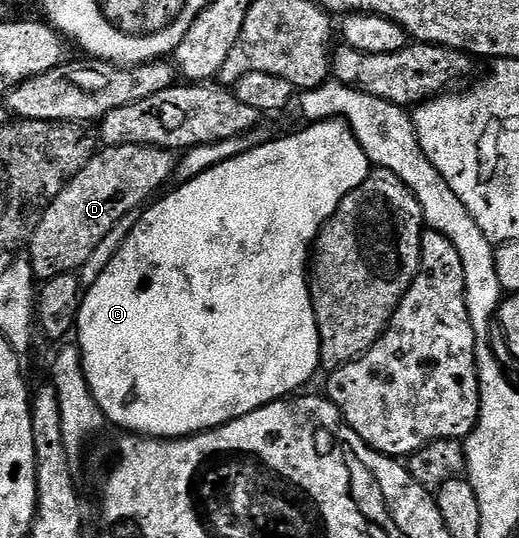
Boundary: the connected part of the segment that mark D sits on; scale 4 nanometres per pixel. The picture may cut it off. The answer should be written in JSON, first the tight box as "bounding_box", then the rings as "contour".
{"bounding_box":[28,145,176,278],"contour":[[[120,145],[106,152],[110,153],[104,154],[102,161],[101,157],[91,161],[86,170],[55,199],[46,220],[42,222],[42,228],[28,246],[28,257],[35,274],[46,273],[45,276],[51,278],[62,273],[74,273],[81,265],[88,264],[94,252],[117,231],[118,224],[129,213],[136,212],[157,189],[164,188],[174,169],[176,173],[176,157],[168,149],[154,149],[150,145]]]}

